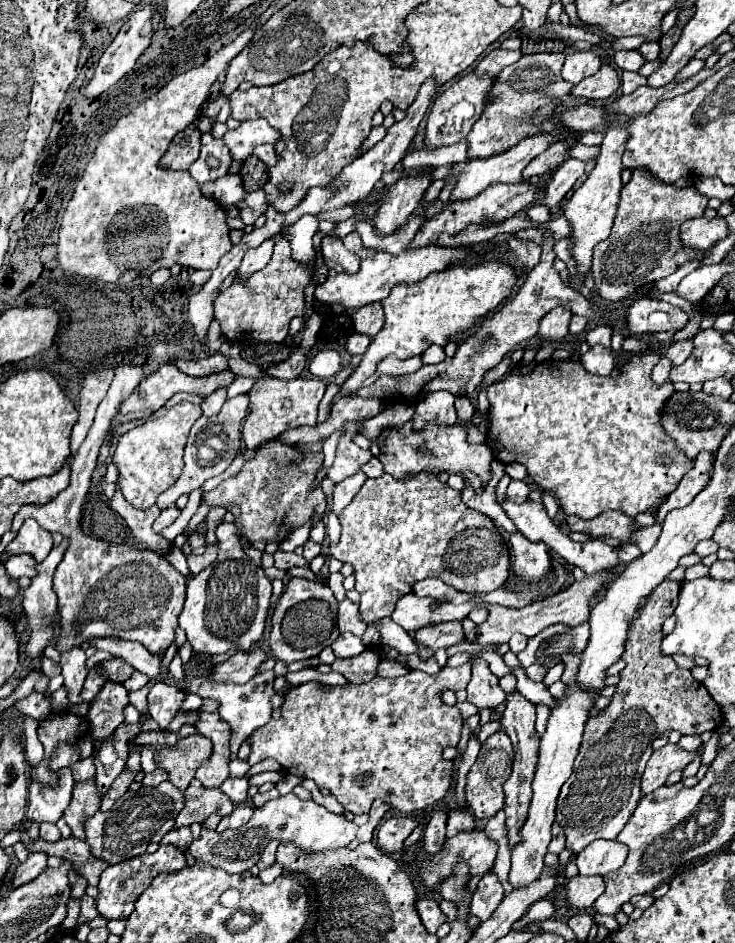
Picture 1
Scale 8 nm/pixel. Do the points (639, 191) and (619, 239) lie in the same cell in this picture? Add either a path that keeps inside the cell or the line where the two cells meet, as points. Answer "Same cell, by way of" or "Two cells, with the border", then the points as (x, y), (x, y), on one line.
Same cell, by way of (640, 216)

